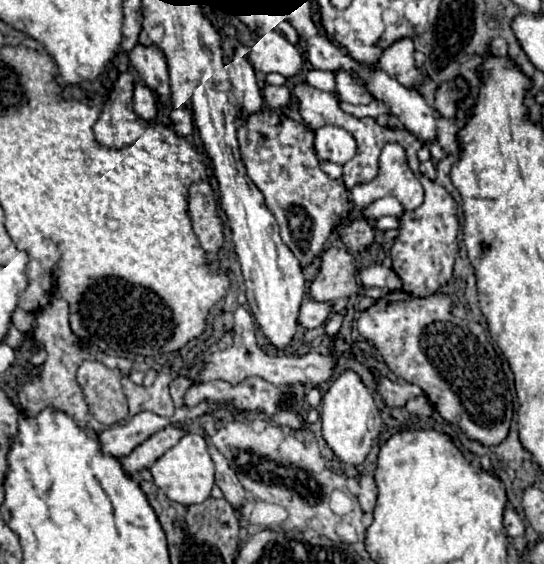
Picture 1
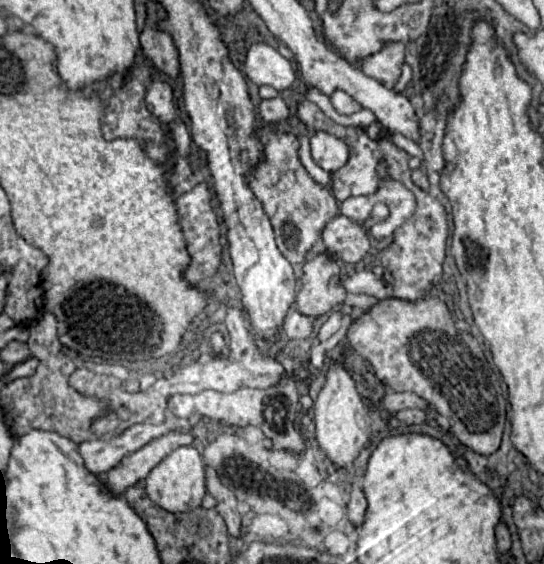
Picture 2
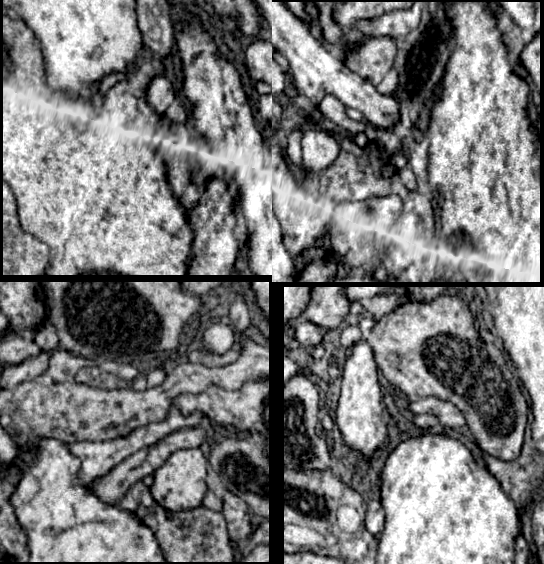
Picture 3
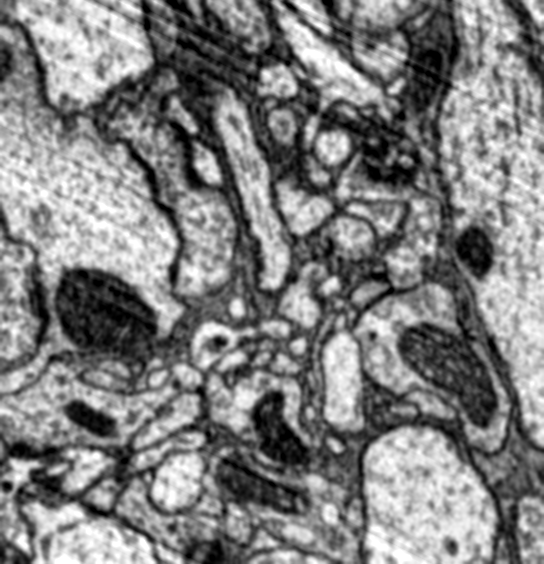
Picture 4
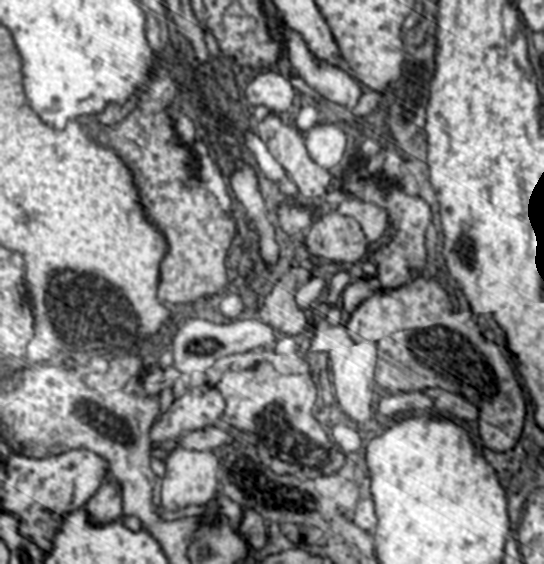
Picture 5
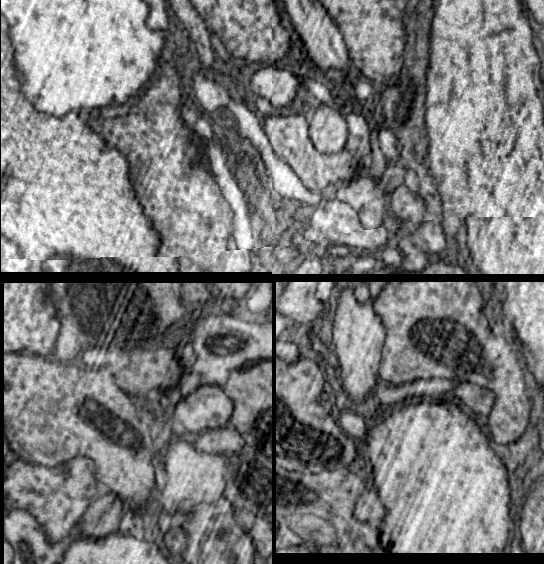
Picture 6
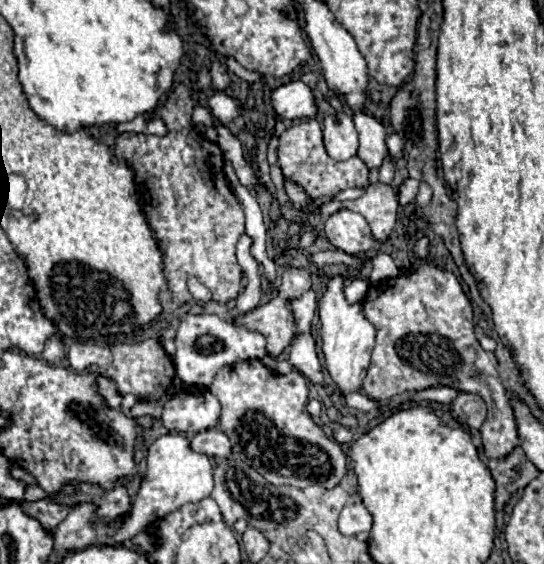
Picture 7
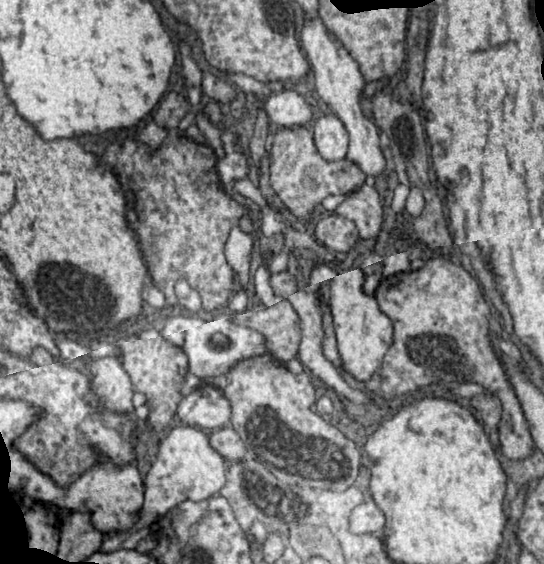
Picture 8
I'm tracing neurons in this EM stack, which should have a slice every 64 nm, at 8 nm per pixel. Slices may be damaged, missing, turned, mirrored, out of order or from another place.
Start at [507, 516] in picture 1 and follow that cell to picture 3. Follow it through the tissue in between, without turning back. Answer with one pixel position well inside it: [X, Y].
[522, 546]

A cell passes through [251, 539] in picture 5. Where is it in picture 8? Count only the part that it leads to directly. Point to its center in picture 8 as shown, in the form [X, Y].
[273, 547]

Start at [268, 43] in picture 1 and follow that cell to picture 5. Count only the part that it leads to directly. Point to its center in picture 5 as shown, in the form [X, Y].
[274, 91]

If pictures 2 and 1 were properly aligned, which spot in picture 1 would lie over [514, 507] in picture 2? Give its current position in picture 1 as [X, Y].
[523, 498]

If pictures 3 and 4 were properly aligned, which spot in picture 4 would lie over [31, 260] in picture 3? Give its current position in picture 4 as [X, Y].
[22, 266]

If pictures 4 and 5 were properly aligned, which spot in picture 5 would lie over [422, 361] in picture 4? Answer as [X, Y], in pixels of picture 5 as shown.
[432, 359]

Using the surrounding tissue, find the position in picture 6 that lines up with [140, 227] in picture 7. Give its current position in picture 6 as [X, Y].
[130, 217]

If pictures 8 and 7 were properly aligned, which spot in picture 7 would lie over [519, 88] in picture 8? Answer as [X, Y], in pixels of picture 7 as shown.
[530, 85]

